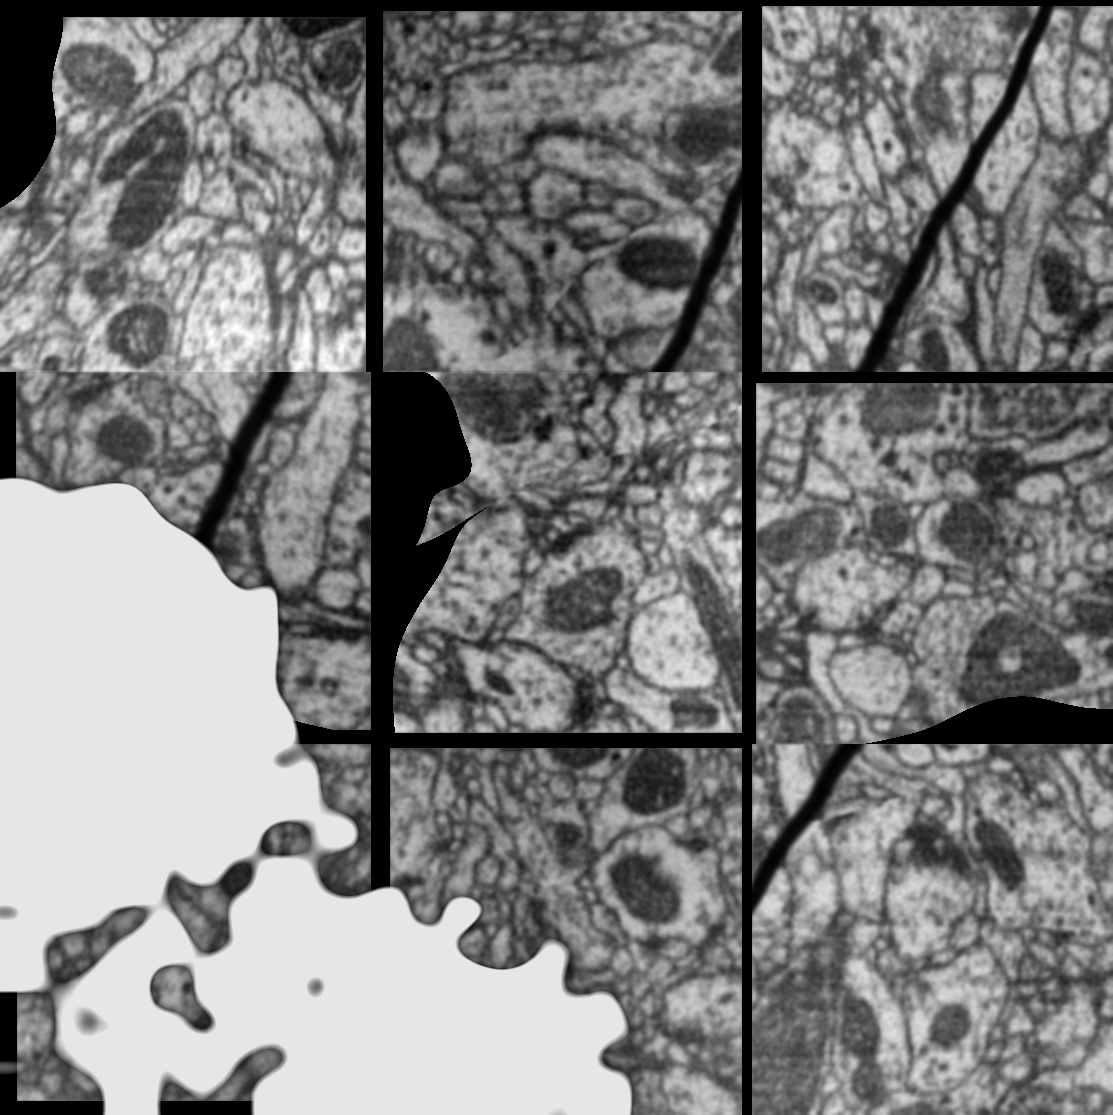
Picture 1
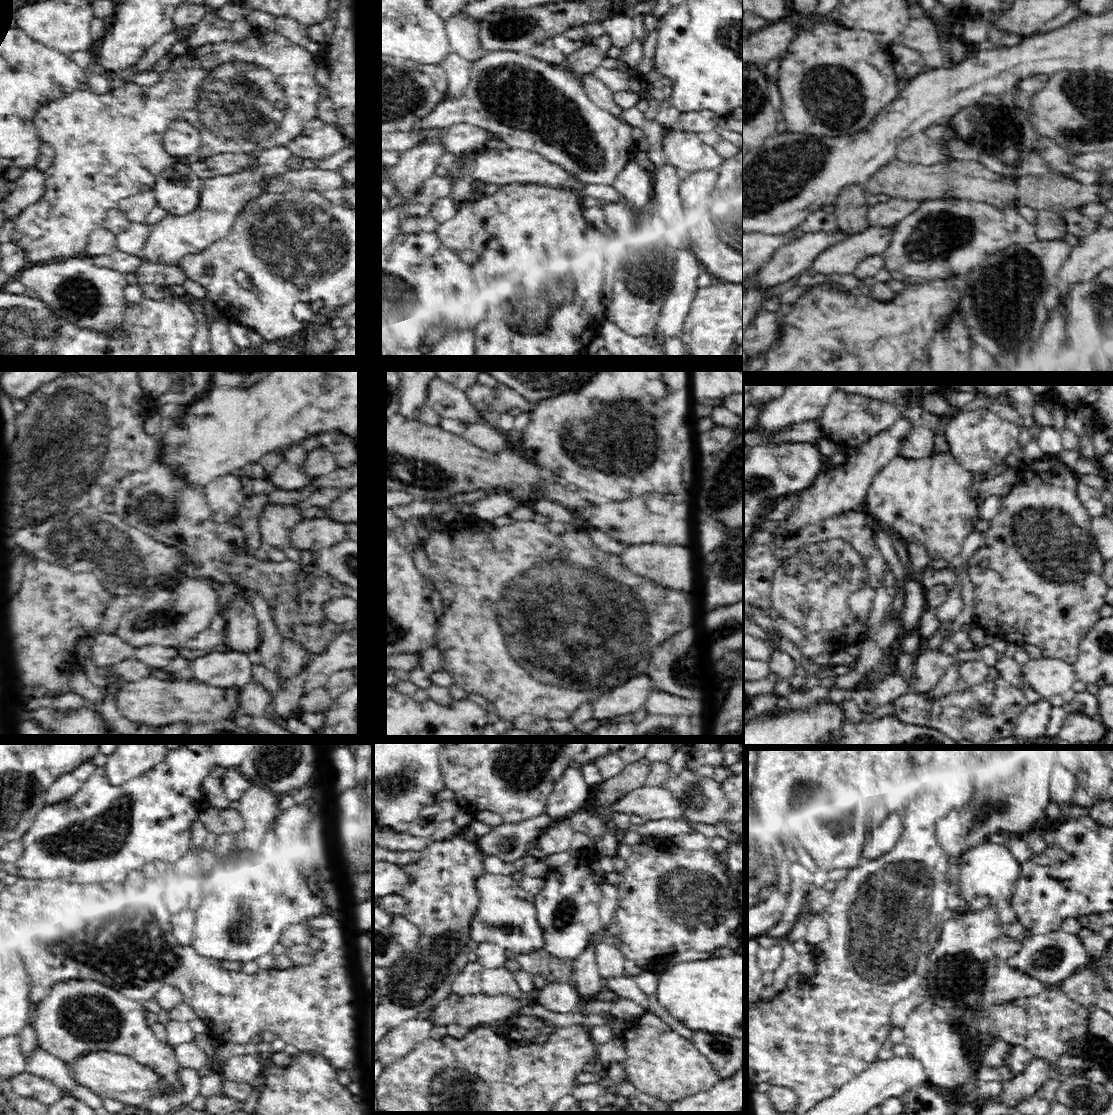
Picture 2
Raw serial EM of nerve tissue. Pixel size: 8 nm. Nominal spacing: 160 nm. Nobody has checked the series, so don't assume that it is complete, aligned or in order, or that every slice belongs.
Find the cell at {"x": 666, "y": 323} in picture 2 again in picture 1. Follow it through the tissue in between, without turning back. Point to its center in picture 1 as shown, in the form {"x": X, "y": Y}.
{"x": 820, "y": 479}

